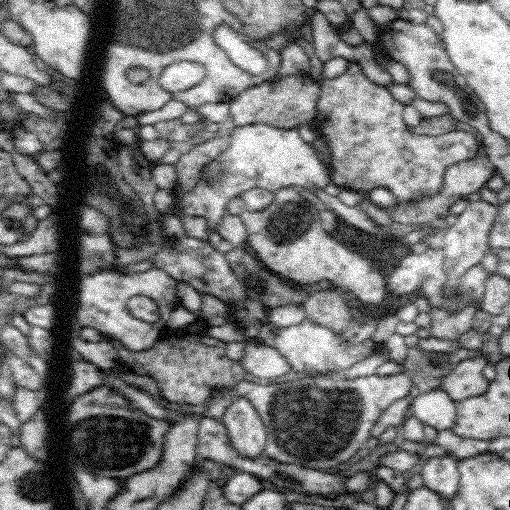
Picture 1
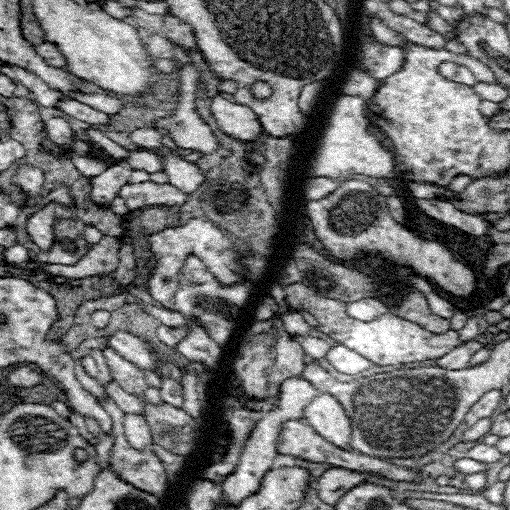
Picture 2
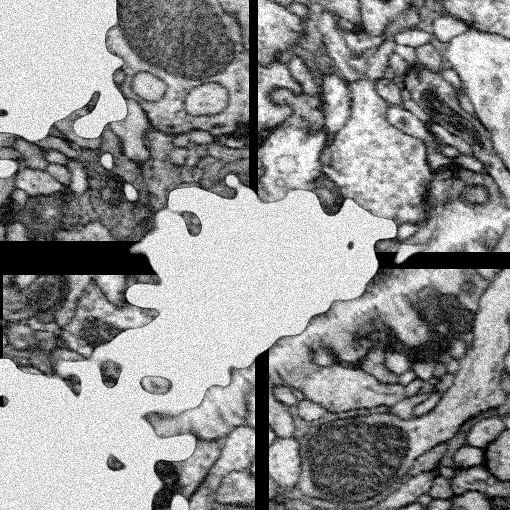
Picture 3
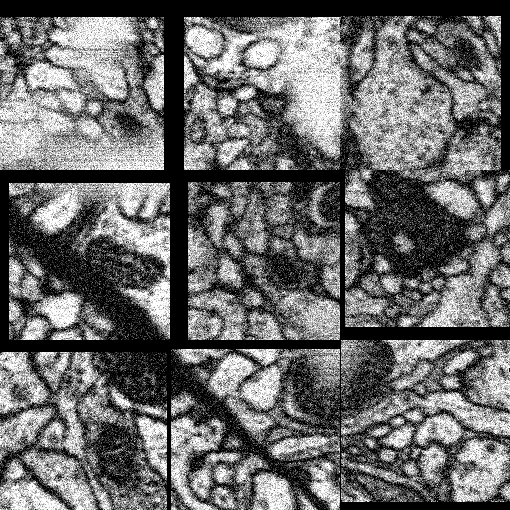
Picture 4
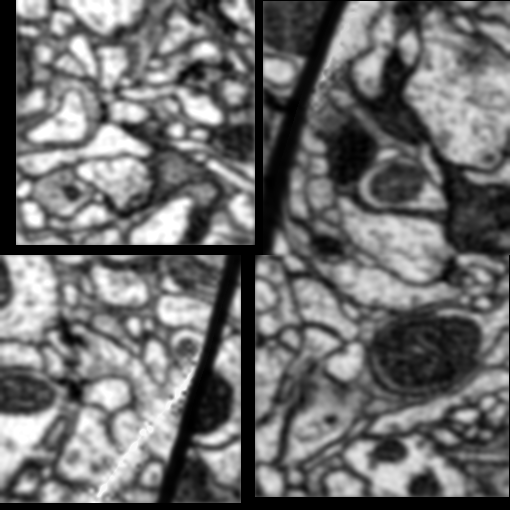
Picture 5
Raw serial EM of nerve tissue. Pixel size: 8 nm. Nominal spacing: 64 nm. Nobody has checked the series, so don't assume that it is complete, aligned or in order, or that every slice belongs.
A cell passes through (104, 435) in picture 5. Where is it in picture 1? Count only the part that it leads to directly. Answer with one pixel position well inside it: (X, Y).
(19, 490)

